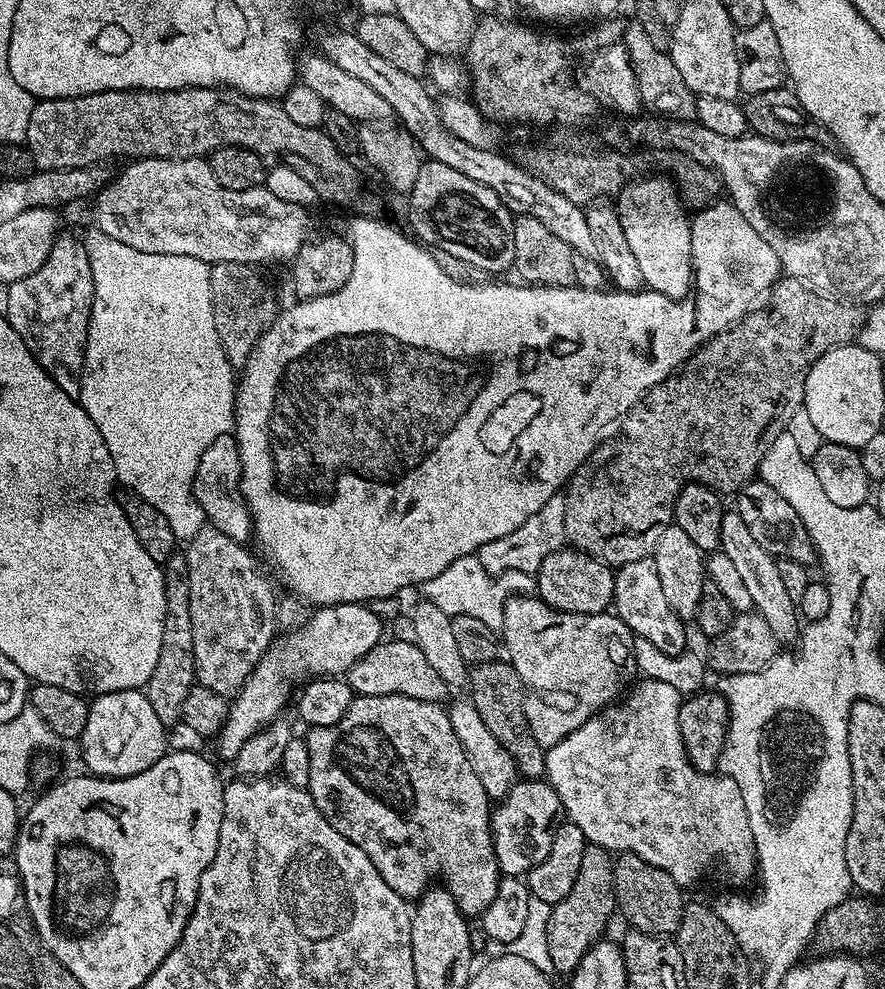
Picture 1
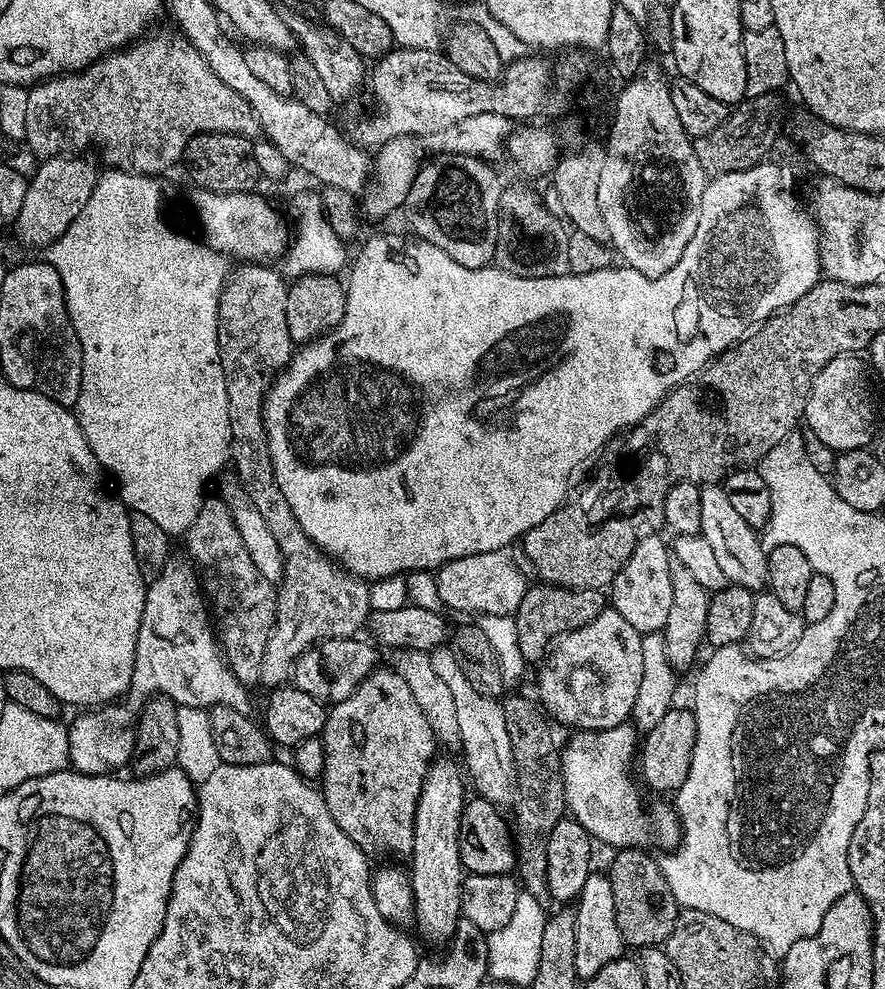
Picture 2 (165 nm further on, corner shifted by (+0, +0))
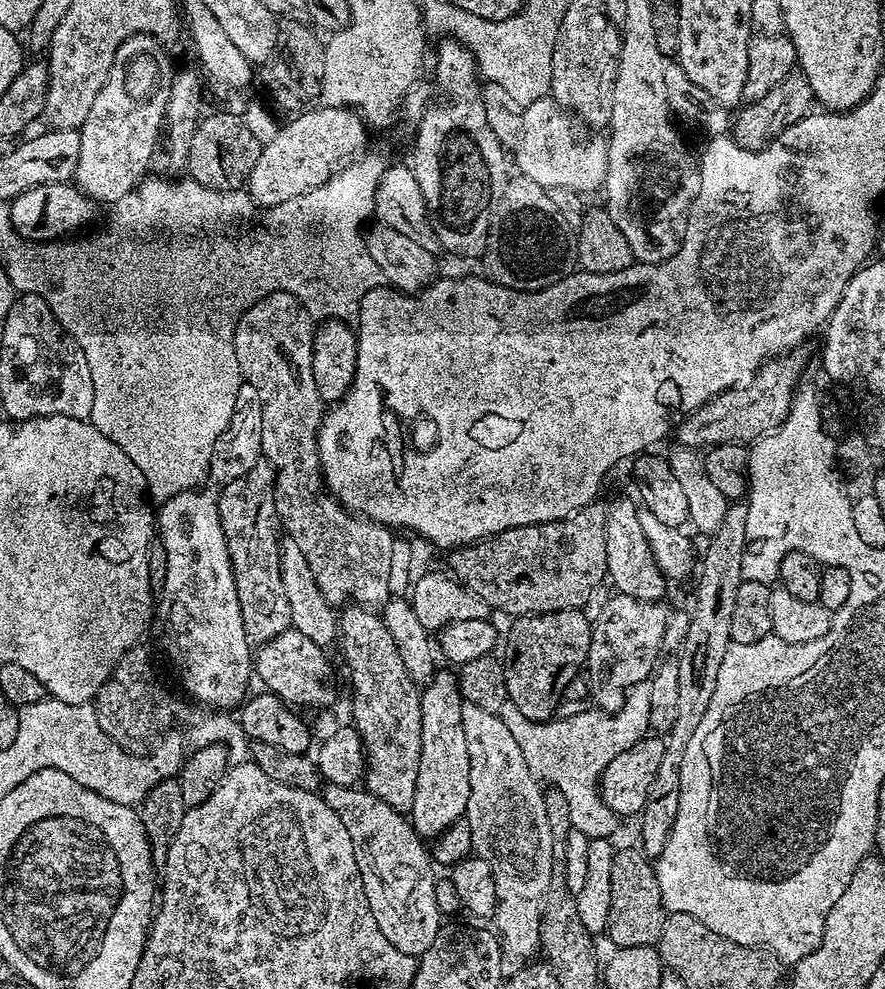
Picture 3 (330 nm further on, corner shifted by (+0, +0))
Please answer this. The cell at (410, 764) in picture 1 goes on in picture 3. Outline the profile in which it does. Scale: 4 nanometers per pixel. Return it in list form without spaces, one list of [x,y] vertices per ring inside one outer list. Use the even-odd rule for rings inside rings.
[[[352,602],[338,616],[338,649],[340,648],[341,654],[344,655],[344,664],[348,667],[348,680],[352,683],[350,724],[360,736],[364,747],[363,787],[382,802],[386,802],[394,811],[408,814],[414,806],[414,790],[418,782],[418,762],[422,748],[421,689],[416,681],[410,678],[410,674],[406,674],[406,666],[398,654],[398,646],[394,646],[390,630],[386,630],[383,619],[372,612],[375,611],[371,607]]]

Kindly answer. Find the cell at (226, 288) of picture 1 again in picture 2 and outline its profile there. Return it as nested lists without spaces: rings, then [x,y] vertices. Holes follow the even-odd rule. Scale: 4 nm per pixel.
[[[252,262],[247,266],[240,266],[237,272],[235,269],[234,275],[225,283],[218,310],[218,350],[226,378],[226,398],[232,431],[230,460],[231,463],[236,463],[234,474],[239,477],[246,494],[250,494],[250,502],[254,502],[258,514],[262,514],[266,526],[270,526],[270,531],[278,542],[278,550],[282,550],[284,555],[284,579],[280,581],[276,594],[276,621],[266,644],[266,655],[262,658],[260,675],[261,685],[284,686],[293,679],[298,661],[309,648],[316,647],[323,640],[355,637],[359,633],[356,631],[363,624],[365,627],[369,623],[370,609],[373,605],[371,606],[372,596],[368,593],[369,585],[353,572],[347,572],[340,567],[310,539],[306,530],[302,530],[298,518],[294,518],[294,510],[290,510],[290,502],[286,502],[286,494],[282,494],[276,481],[268,435],[264,429],[264,395],[268,393],[268,388],[280,375],[280,371],[292,361],[294,345],[290,338],[290,326],[286,326],[288,284],[285,277],[272,268],[275,267]]]

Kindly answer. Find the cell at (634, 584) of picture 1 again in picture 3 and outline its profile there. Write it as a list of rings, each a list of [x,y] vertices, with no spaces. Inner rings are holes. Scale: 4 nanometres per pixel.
[[[618,498],[609,503],[606,530],[604,531],[604,561],[607,564],[607,579],[613,582],[617,593],[636,598],[638,601],[658,602],[664,598],[667,577],[661,574],[660,567],[654,561],[653,552],[649,550],[649,542],[642,533],[638,522],[637,503],[626,498]]]

